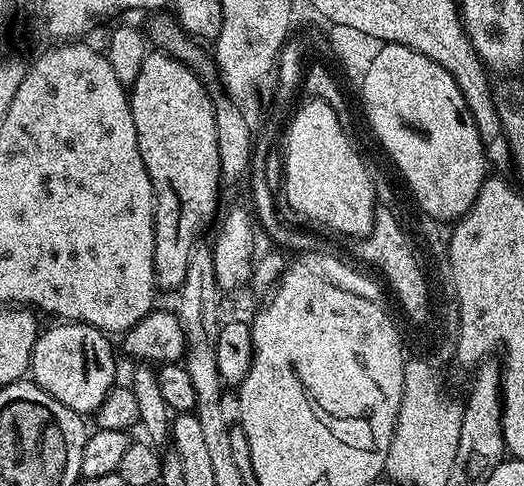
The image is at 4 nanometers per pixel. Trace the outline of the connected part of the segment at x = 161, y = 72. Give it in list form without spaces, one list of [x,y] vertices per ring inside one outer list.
[[[148,52],[137,80],[129,88],[133,124],[137,128],[137,148],[149,172],[155,197],[155,280],[171,292],[178,291],[185,280],[191,251],[196,249],[199,233],[217,218],[221,175],[219,173],[219,141],[215,131],[215,104],[207,95],[198,74],[166,52]]]

